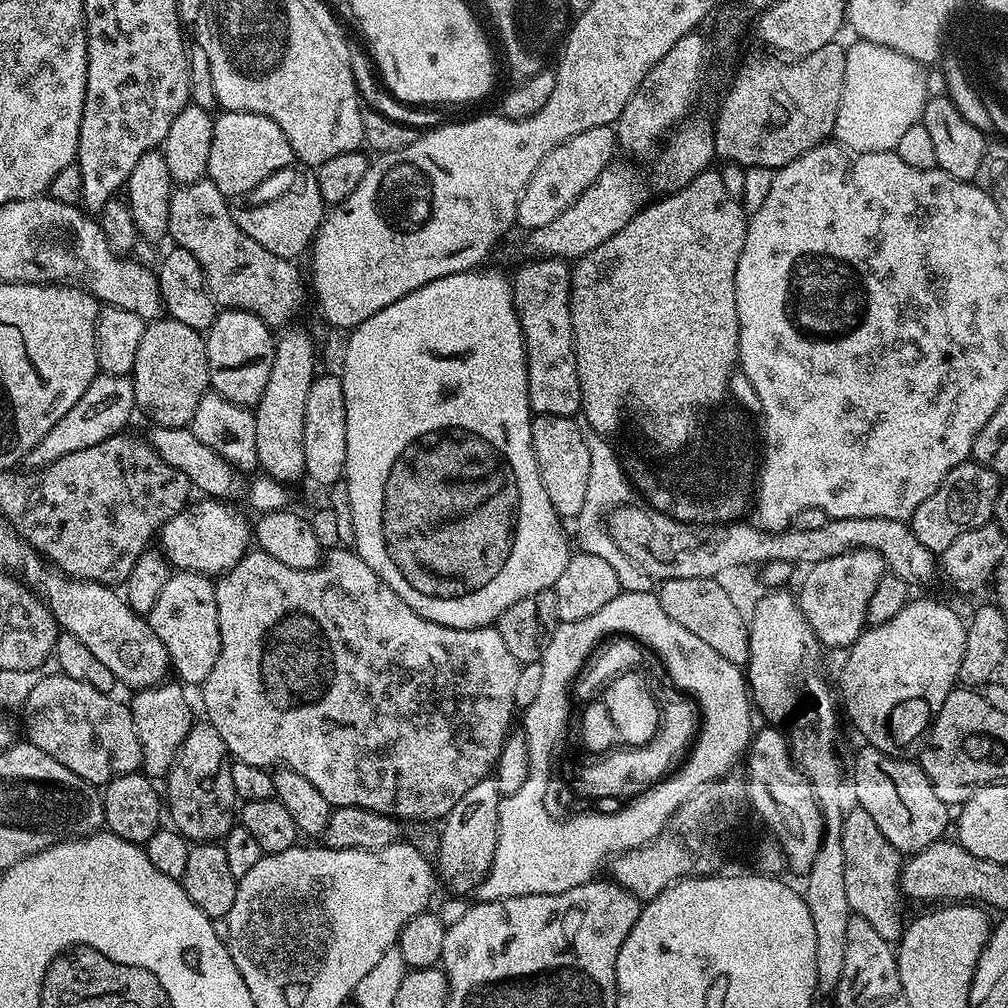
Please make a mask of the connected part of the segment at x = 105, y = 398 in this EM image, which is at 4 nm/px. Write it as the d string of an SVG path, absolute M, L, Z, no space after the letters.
M99 373L87 387L86 393L59 419L34 450L27 453L24 462L29 469L47 467L50 462L65 457L77 450L97 445L106 438L119 435L132 412L136 410L136 399L131 377Z

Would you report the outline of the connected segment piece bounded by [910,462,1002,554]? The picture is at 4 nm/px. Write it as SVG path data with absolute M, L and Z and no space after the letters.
M965 462L954 466L942 478L942 486L914 510L910 527L914 538L926 546L926 550L943 554L961 534L966 534L966 530L974 530L978 526L989 523L992 520L994 510L994 498L998 494L1002 480L997 473L991 472L986 466L975 462Z

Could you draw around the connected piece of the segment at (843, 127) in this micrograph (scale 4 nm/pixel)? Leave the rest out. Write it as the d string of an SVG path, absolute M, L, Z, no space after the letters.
M857 39L853 48L846 52L846 72L844 90L840 94L840 105L836 115L834 136L845 149L858 152L891 152L895 149L898 138L910 130L910 126L921 123L924 115L924 103L929 98L927 90L926 68L898 50L876 45L869 40Z

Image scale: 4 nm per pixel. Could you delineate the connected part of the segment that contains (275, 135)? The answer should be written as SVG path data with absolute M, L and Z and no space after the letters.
M221 111L213 119L214 138L210 138L210 162L207 179L225 198L244 196L264 184L275 172L293 163L292 147L278 122L253 112Z

